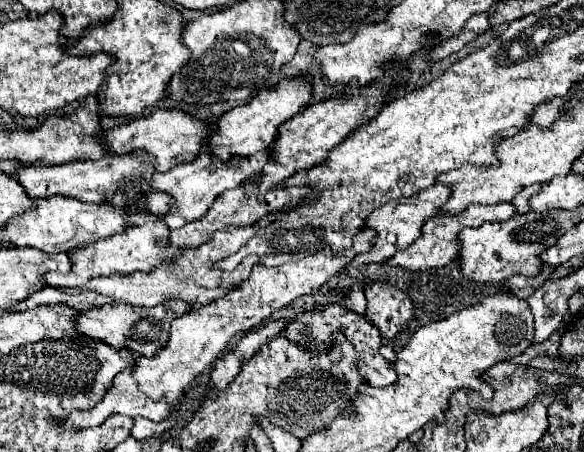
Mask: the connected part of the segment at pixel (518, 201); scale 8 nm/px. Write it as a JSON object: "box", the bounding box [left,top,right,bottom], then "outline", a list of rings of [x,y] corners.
{"box":[511,183,541,214],"outline":[[[536,183],[524,188],[522,191],[516,194],[511,203],[517,209],[517,211],[520,212],[520,214],[525,214],[529,211],[530,207],[528,206],[528,200],[532,195],[541,189],[541,186],[541,183]]]}

